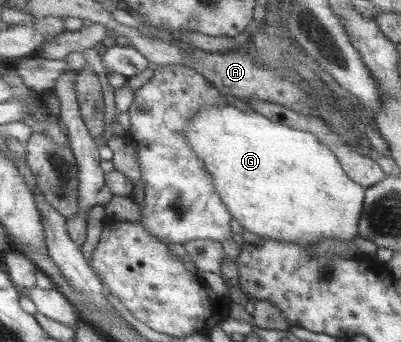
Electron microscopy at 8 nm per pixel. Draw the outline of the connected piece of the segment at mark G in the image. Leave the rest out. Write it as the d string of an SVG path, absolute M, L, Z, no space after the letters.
M210 106L190 119L185 138L206 162L233 218L258 237L310 246L322 238L342 242L358 236L365 188L348 178L316 134L276 124L256 111Z

